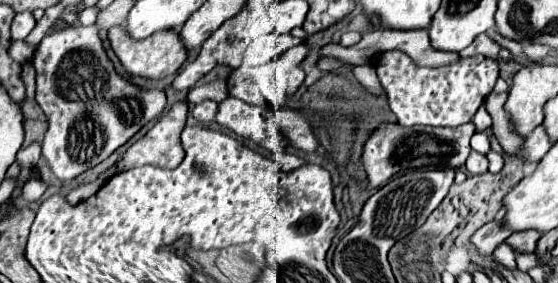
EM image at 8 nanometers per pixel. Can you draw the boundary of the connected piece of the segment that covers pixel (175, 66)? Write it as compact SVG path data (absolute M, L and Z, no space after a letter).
M116 25L116 27L110 27L108 39L110 39L110 45L116 51L120 63L124 65L124 69L130 75L142 75L142 77L150 77L150 79L164 79L166 75L176 73L188 57L188 49L182 45L182 39L178 37L178 31L174 31L174 29L172 31L164 29L162 33L154 33L146 41L132 41L132 37L126 33L126 27Z

